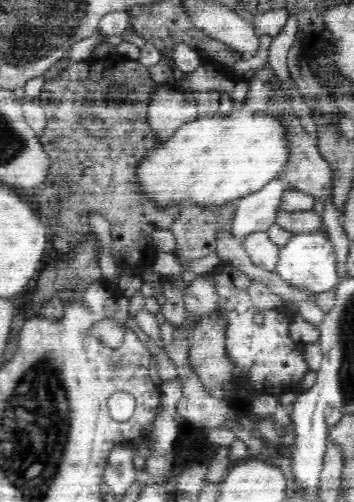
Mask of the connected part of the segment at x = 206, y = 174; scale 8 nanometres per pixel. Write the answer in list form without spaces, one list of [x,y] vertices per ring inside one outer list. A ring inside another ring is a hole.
[[[236,107],[230,114],[226,116],[221,116],[220,114],[208,114],[204,117],[196,117],[192,122],[186,122],[184,126],[180,126],[176,130],[176,134],[172,138],[168,138],[168,142],[159,143],[153,149],[151,149],[148,154],[137,164],[137,181],[139,182],[139,187],[143,190],[143,195],[150,202],[161,206],[161,208],[168,208],[168,206],[174,206],[174,204],[188,205],[224,205],[228,201],[234,200],[235,198],[242,198],[248,196],[249,194],[255,193],[260,190],[263,186],[268,184],[273,178],[280,177],[283,174],[285,164],[287,163],[287,158],[289,157],[289,143],[288,135],[286,135],[286,127],[282,125],[282,120],[279,120],[279,116],[271,110],[261,110],[260,112],[251,111],[246,108]]]

